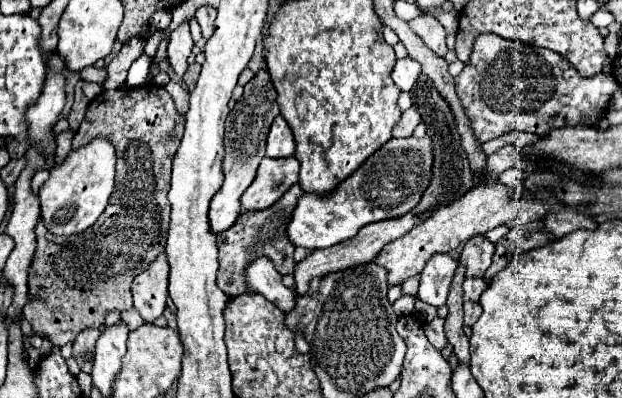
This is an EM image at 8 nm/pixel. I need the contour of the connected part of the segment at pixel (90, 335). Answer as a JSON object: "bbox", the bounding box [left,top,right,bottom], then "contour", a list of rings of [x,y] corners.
{"bbox":[72,329,100,373],"contour":[[[84,329],[74,341],[72,341],[72,357],[76,359],[78,367],[84,373],[92,371],[92,363],[94,363],[94,349],[96,349],[96,341],[100,337],[98,329]]]}

